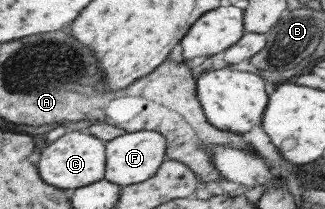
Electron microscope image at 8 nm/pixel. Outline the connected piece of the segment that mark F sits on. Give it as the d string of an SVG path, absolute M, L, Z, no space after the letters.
M141 130L135 133L125 133L122 137L107 142L106 153L108 155L108 164L105 179L125 187L139 184L156 175L156 170L164 164L163 157L167 153L167 143L163 139L163 135L156 133L156 131Z

